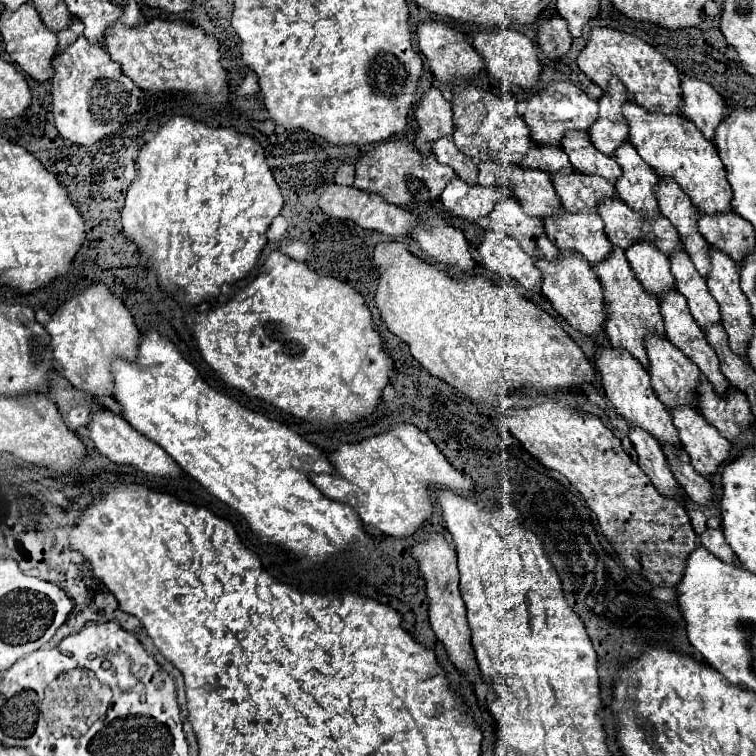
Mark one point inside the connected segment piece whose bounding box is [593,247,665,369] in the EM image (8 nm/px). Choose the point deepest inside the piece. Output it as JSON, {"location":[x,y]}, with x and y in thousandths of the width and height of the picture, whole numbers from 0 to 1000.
{"location":[836,414]}

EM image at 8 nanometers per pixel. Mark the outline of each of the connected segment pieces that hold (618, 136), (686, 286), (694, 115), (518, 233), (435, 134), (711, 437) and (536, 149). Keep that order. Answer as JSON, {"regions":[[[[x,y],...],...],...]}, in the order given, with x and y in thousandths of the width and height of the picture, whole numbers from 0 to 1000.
{"regions":[[[[811,102],[806,107],[806,118],[792,131],[792,157],[784,163],[779,181],[784,192],[798,205],[811,205],[816,194],[832,187],[832,168],[827,152],[821,152],[821,139],[829,134],[829,118],[824,110]]],[[[906,332],[890,335],[888,361],[893,366],[893,380],[909,396],[911,411],[914,411],[917,422],[922,425],[922,430],[927,435],[935,435],[938,430],[954,427],[951,403],[940,393],[940,388],[933,377],[933,369],[922,361],[922,356],[917,353],[917,348]]],[[[903,102],[901,118],[903,118],[901,152],[917,160],[933,184],[946,187],[948,165],[964,152],[956,128],[938,110],[927,110],[917,102]]],[[[679,261],[657,266],[647,290],[652,306],[679,313],[697,337],[721,345],[734,345],[739,340],[737,327],[731,327],[718,306],[718,292],[700,290],[700,284],[689,279],[689,271]]],[[[570,118],[562,126],[562,131],[552,139],[549,157],[554,163],[549,194],[562,205],[570,205],[570,194],[578,184],[594,181],[602,171],[597,136],[583,126],[581,118]]],[[[898,538],[888,544],[890,560],[898,570],[901,589],[914,604],[917,620],[940,634],[951,618],[967,602],[967,586],[956,581],[943,562],[938,562],[925,544],[914,538]]],[[[705,189],[705,194],[697,200],[689,221],[713,224],[721,229],[742,229],[742,231],[758,229],[758,218],[753,216],[753,210],[742,194],[721,194],[713,189]]]]}

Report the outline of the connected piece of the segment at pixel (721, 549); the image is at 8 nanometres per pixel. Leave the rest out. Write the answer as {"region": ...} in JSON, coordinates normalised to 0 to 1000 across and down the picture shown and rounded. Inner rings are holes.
{"region":[[[935,700],[930,708],[925,708],[925,718],[948,739],[954,739],[956,745],[972,745],[972,734],[967,729],[967,724],[959,718],[959,710],[954,705],[954,700]]]}

